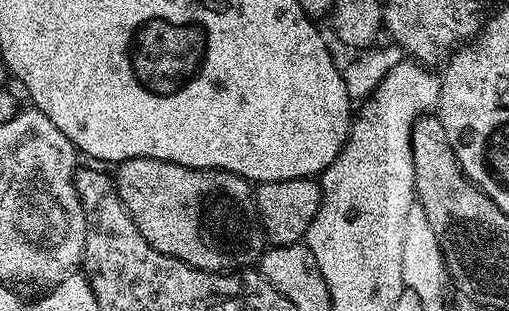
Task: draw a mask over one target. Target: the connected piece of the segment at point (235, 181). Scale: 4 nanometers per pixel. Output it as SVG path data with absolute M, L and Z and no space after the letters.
M135 157L134 159L122 159L116 164L115 186L117 195L121 199L121 204L125 211L133 219L133 224L143 233L147 245L151 245L159 253L167 257L175 257L187 265L191 265L200 271L215 271L218 273L233 273L238 269L249 269L260 260L262 251L266 250L267 240L265 231L261 227L261 218L257 216L257 200L255 198L254 188L250 180L243 175L236 175L224 169L216 167L184 167L171 159L148 159L147 157Z

